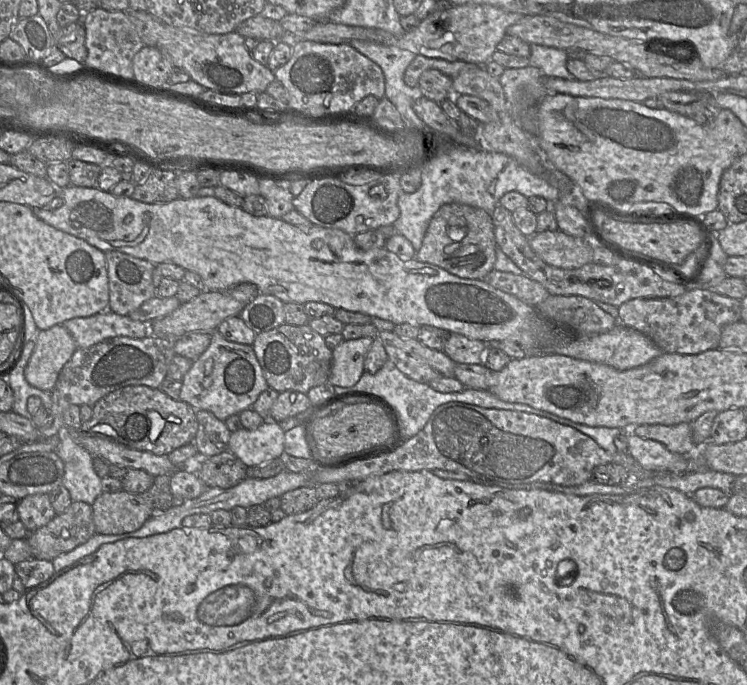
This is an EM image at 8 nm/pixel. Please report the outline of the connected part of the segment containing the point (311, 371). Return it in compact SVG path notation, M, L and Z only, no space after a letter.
M287 323L272 330L256 334L251 345L270 388L277 392L287 390L304 394L328 382L332 366L332 349L322 335L309 325L295 326Z

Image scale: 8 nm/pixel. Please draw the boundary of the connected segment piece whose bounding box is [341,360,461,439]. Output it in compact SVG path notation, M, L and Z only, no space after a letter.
M387 360L383 367L375 374L364 372L359 381L354 386L346 389L352 390L341 392L341 397L352 396L361 393L375 394L384 397L397 410L400 418L402 433L407 439L416 435L419 431L421 431L424 428L430 416L438 406L449 402L455 402L455 398L461 396L460 394L458 394L458 392L438 392L431 388L429 384L420 383L407 377L390 360Z

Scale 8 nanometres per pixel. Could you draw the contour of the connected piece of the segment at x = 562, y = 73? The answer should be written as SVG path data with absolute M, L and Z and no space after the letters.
M530 44L529 63L531 66L540 69L546 77L575 80L567 70L568 59L566 50Z

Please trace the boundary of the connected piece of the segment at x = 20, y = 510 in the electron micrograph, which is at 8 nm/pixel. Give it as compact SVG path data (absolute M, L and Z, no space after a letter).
M34 494L18 500L17 513L28 532L46 525L56 515L48 494Z

